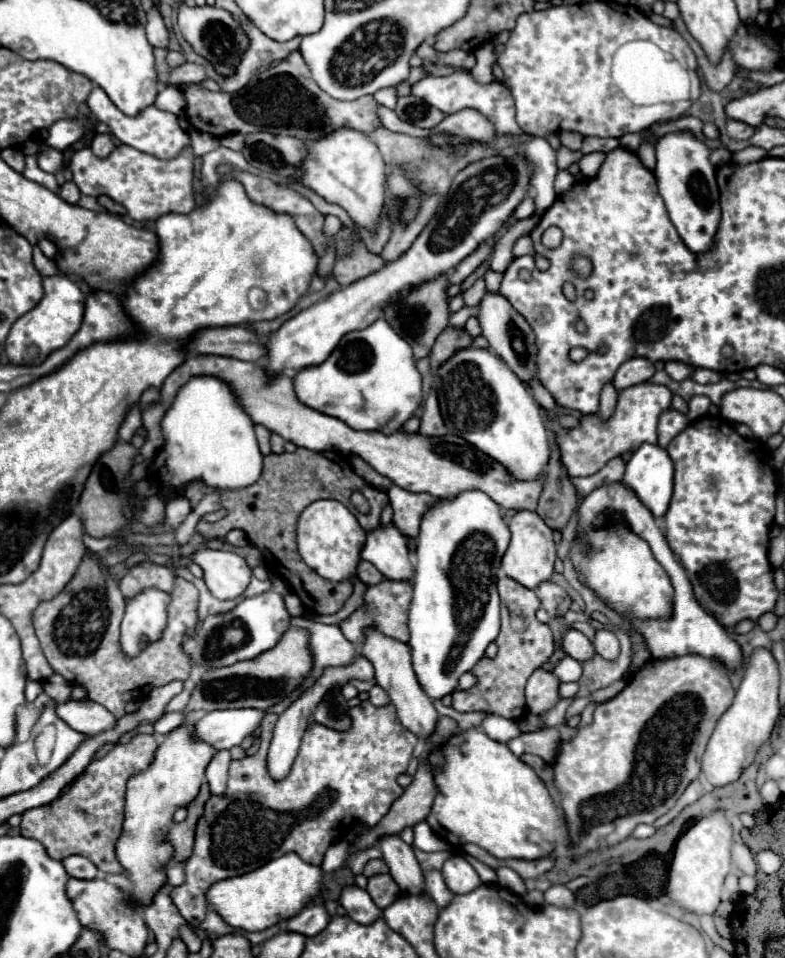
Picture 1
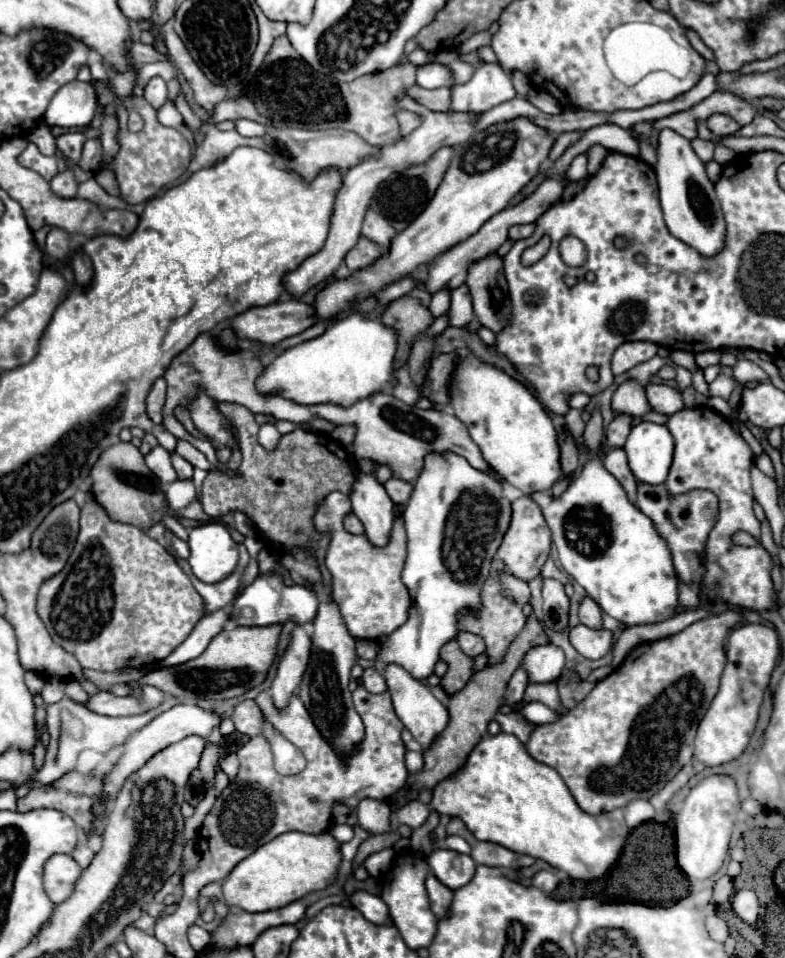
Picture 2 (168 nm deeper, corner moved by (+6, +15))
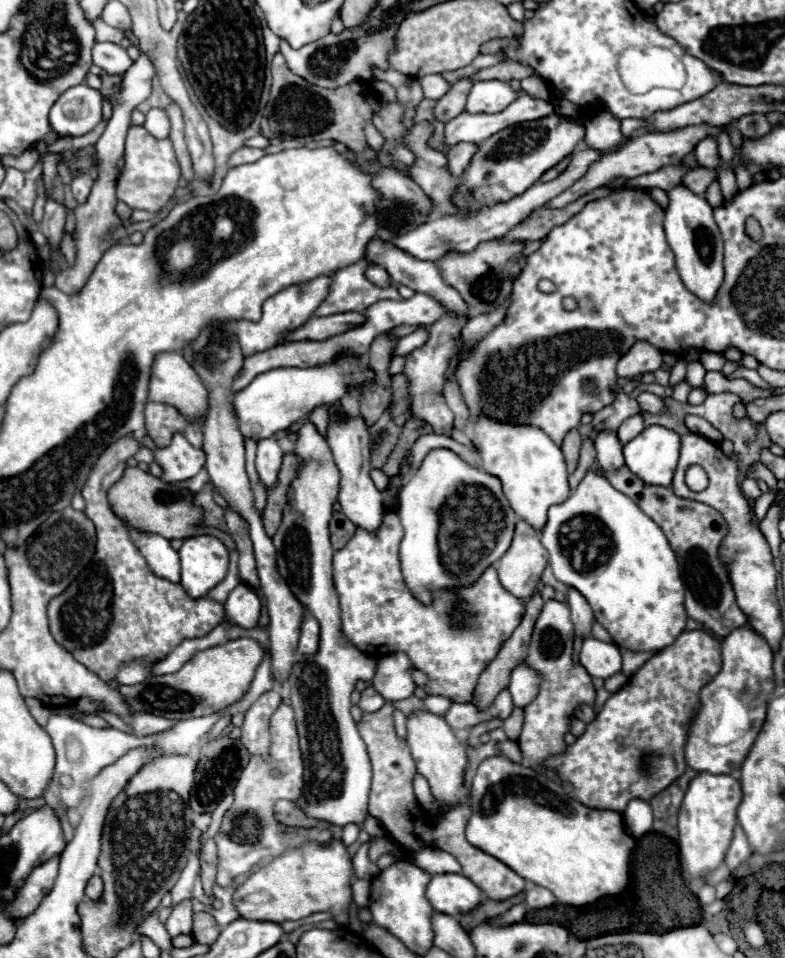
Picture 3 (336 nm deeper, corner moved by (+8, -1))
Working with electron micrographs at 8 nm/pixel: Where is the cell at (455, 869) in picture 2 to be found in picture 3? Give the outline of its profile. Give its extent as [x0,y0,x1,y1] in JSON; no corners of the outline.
[427,874,481,916]

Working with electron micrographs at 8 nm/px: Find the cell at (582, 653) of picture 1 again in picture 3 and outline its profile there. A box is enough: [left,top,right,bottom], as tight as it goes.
[579,636,621,680]

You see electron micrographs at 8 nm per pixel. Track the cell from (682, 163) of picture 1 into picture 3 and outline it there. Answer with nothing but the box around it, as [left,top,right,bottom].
[665,184,723,302]

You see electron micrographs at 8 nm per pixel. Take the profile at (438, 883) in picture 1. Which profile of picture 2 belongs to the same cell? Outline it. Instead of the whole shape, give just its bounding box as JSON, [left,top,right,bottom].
[425,874,453,916]

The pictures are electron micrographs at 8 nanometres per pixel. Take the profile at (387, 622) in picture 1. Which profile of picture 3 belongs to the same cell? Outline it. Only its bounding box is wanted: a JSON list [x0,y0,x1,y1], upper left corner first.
[333,512,525,702]

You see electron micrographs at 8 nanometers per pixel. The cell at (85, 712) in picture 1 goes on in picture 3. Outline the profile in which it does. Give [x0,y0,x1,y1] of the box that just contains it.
[129,712,175,736]

